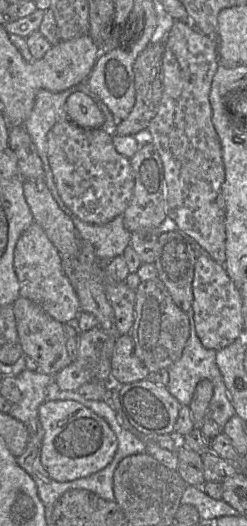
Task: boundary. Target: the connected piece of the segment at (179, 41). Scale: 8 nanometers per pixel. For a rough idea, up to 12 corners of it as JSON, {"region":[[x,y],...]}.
{"region":[[172,20],[147,129],[166,215],[226,259],[215,37]]}

